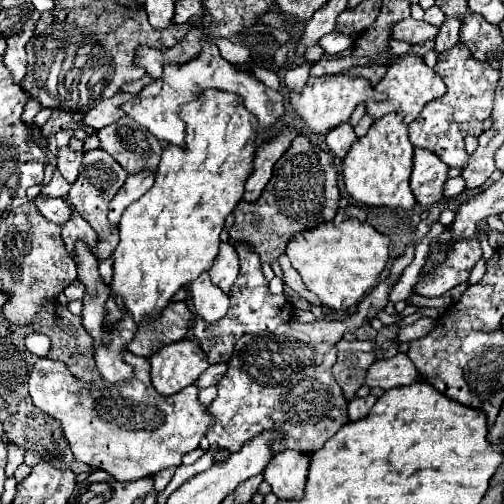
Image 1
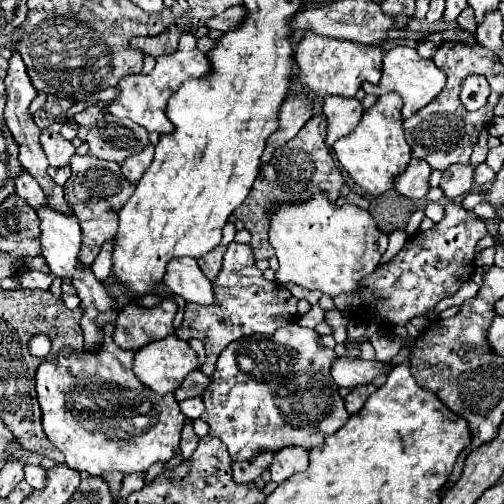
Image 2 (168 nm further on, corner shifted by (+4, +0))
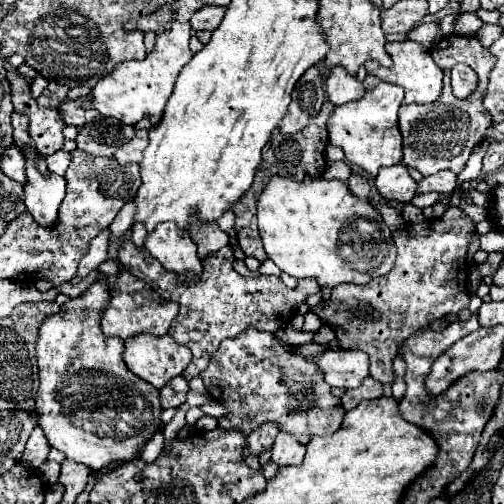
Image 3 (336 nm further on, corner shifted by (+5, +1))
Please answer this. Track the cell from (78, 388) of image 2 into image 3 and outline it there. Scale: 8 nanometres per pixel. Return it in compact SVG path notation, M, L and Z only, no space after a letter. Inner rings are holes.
M104 278L96 280L82 296L68 300L60 306L60 312L48 316L38 330L36 358L40 368L40 388L38 388L38 414L40 426L56 450L64 452L68 460L82 462L92 470L100 470L114 460L134 460L138 450L152 438L158 430L162 406L158 400L158 390L152 388L142 378L134 376L124 360L124 340L108 338L100 330L100 312L108 300L108 284Z

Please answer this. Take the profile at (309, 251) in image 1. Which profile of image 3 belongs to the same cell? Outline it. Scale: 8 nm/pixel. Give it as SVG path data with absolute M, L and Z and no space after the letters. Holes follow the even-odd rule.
M274 176L256 202L258 208L258 230L268 258L286 274L294 278L318 278L324 286L338 286L344 282L368 284L370 280L384 276L394 268L396 246L392 242L392 232L382 220L382 216L372 208L368 200L354 196L348 184L342 180L326 180L322 176L304 176L302 182L288 176Z

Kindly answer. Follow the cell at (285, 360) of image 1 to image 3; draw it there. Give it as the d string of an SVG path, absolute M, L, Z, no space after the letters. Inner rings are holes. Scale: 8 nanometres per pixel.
M248 328L242 336L226 338L200 378L210 398L230 410L230 416L218 420L220 428L240 430L246 436L264 422L276 422L280 430L308 444L316 434L326 436L336 432L346 414L340 398L330 394L330 384L322 380L318 368L304 356L290 354L288 346L280 344L270 332Z

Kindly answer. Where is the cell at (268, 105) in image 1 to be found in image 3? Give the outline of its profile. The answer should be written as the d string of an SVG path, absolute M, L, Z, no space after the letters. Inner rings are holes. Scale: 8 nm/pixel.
M172 22L172 28L168 32L162 32L156 36L154 50L146 54L142 62L120 62L112 74L104 76L94 88L92 88L92 100L90 108L98 110L102 116L110 116L120 120L122 124L136 124L142 118L148 118L152 124L158 124L164 112L164 104L168 102L178 72L192 60L192 52L188 48L190 40L190 22Z

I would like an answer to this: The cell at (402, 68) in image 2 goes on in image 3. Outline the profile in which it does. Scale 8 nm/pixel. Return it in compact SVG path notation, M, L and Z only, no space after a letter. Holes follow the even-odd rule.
M404 40L404 42L390 42L386 44L386 52L392 58L392 66L390 68L378 68L378 64L364 64L368 74L378 76L384 82L390 84L398 84L406 90L404 96L404 104L428 104L438 100L440 90L442 90L442 70L434 64L430 52L424 50L424 46L420 46L418 42L412 40Z

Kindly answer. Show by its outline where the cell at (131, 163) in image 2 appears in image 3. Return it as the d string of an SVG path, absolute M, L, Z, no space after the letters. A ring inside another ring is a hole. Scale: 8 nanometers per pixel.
M138 130L130 142L126 142L122 148L118 148L118 152L114 152L114 158L122 166L128 162L140 162L146 146L148 146L148 130Z

